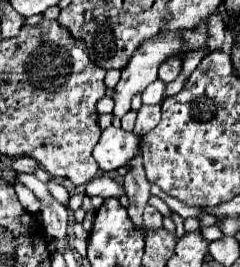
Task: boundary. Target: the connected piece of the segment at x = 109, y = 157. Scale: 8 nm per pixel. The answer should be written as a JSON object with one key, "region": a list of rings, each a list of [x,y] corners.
{"region":[[[107,127],[93,149],[93,157],[101,167],[101,171],[109,173],[127,165],[127,161],[135,157],[137,149],[139,149],[139,137],[135,133]]]}

